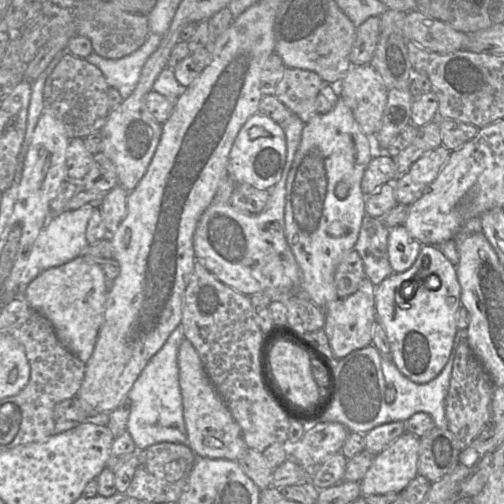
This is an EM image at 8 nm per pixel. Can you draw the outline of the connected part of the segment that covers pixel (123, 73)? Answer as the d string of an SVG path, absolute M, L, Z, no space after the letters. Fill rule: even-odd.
M149 33L146 41L139 49L120 59L103 58L95 52L84 59L101 70L108 86L116 88L124 100L135 90L143 66L157 50L162 37L158 34Z

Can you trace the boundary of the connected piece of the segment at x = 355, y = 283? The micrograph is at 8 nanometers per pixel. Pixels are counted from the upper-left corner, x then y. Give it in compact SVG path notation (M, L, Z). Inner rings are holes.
M352 249L347 253L335 270L335 286L339 298L353 294L366 277L363 261L359 253Z

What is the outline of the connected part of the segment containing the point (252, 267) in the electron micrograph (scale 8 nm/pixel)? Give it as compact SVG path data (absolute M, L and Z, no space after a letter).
M292 113L289 123L282 126L286 135L286 162L280 180L269 190L269 200L260 213L244 213L235 209L230 203L212 202L197 223L193 236L196 260L200 261L219 281L241 294L252 295L263 291L300 291L301 270L285 237L284 211L287 178L301 141L304 125L305 123Z

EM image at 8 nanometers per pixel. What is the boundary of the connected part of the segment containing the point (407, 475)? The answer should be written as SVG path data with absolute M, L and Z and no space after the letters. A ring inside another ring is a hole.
M404 432L377 454L360 482L361 496L400 494L418 475L420 437Z

